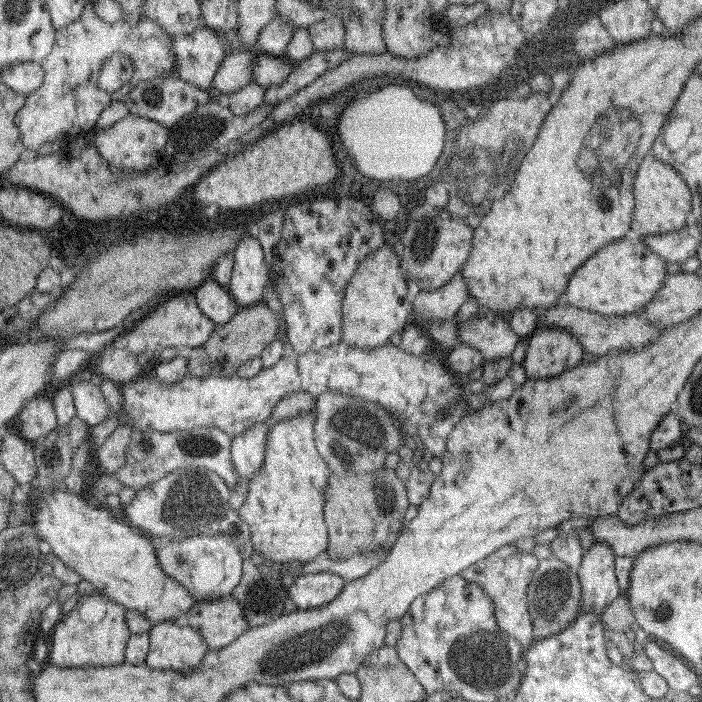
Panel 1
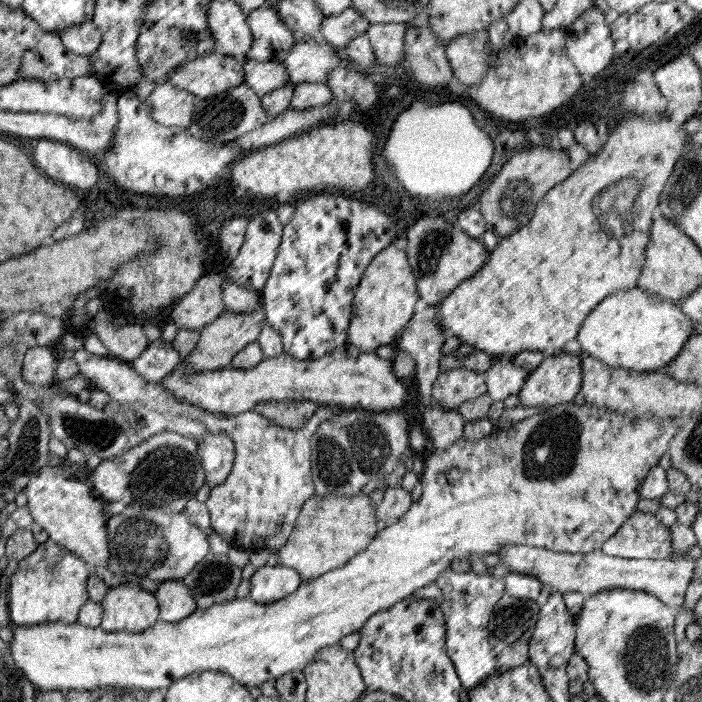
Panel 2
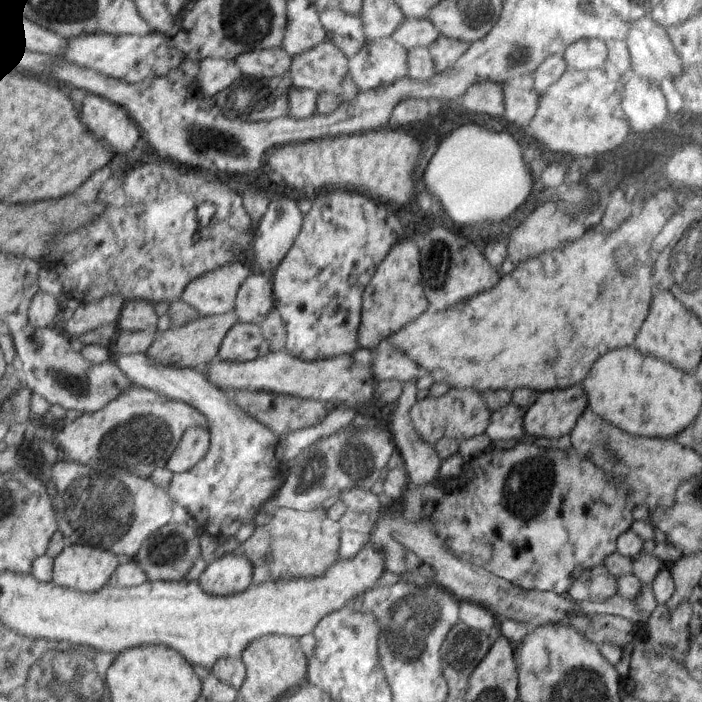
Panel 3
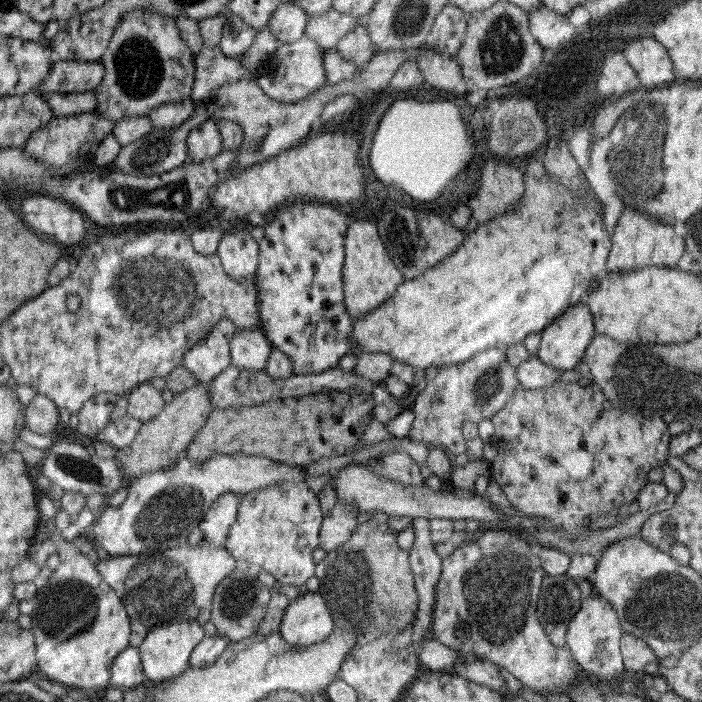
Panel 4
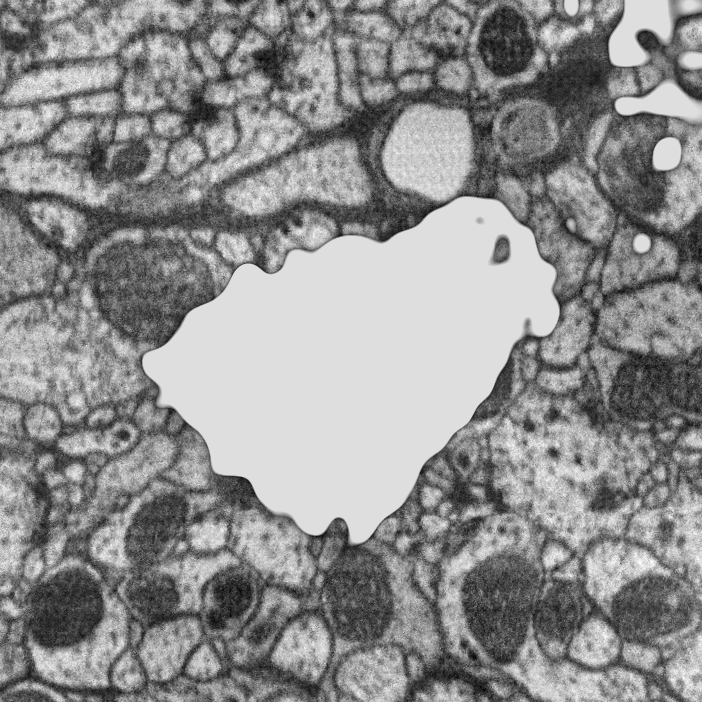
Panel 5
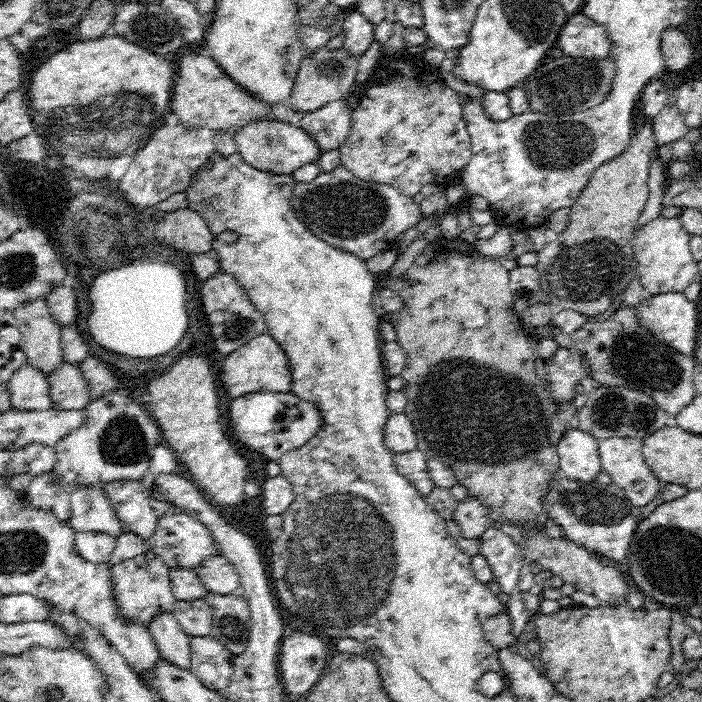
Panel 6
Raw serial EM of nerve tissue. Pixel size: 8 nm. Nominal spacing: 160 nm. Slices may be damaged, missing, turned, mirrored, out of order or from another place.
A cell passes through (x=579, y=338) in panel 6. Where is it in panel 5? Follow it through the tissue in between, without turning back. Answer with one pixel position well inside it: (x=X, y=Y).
(x=278, y=606)

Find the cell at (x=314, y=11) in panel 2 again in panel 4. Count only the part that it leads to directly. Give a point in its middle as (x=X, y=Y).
(x=290, y=22)

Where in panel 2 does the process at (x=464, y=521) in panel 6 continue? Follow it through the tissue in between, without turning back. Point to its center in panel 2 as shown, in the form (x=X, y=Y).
(x=125, y=343)

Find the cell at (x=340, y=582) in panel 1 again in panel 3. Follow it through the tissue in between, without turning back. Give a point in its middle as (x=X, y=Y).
(x=230, y=575)

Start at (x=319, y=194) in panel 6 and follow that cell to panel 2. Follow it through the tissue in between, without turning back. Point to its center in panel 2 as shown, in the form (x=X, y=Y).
(x=452, y=389)

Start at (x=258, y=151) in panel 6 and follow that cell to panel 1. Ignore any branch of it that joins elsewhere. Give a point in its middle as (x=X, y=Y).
(x=550, y=352)

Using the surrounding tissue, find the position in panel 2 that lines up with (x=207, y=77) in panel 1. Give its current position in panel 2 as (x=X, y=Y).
(x=253, y=58)

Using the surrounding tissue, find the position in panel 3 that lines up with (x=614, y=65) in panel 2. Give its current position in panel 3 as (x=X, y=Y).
(x=660, y=116)

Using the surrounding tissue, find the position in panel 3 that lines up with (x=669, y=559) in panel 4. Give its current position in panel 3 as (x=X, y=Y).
(x=582, y=653)

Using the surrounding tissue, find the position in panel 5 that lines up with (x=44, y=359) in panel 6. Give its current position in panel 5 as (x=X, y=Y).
(x=421, y=52)

